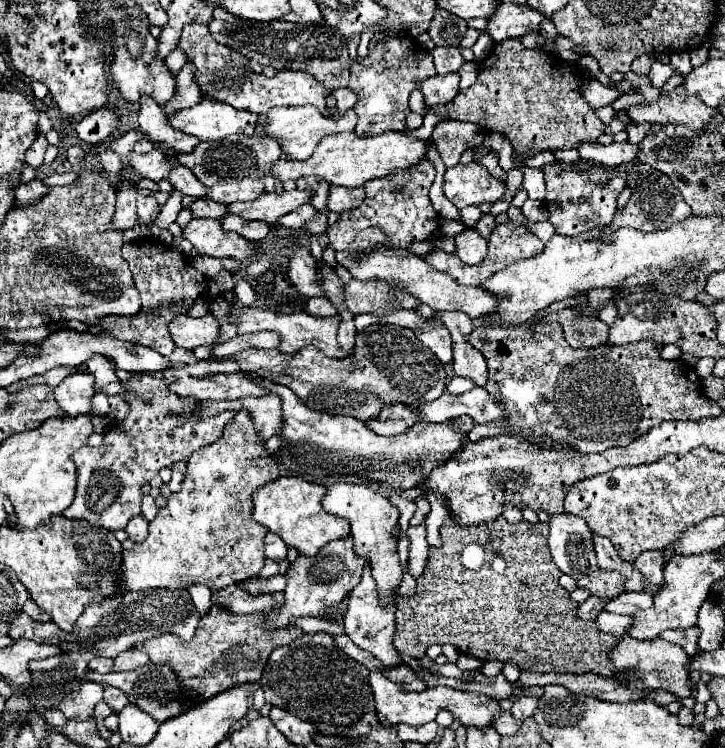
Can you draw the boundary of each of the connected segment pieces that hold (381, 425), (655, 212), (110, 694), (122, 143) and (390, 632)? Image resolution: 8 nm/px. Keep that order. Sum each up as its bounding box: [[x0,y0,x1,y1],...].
[[369,420,409,436],[613,160,693,232],[103,686,129,710],[107,130,141,152],[343,566,403,668]]

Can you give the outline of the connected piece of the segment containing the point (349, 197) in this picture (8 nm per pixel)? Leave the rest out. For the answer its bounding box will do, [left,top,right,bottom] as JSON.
[327,186,365,212]

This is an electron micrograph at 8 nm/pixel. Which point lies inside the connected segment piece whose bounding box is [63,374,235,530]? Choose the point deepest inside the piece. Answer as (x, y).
(110, 476)

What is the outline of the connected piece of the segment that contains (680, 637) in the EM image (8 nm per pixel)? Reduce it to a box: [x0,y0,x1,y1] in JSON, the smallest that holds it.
[659,626,699,656]

